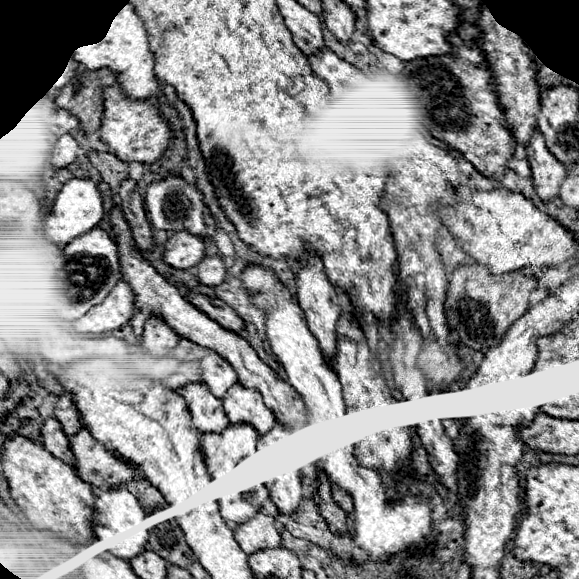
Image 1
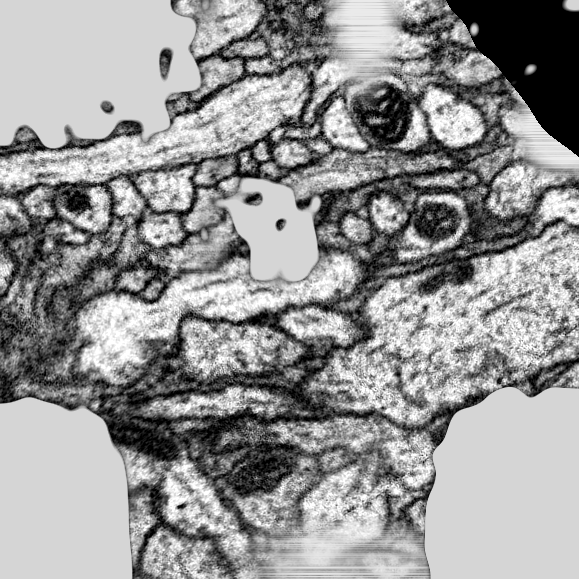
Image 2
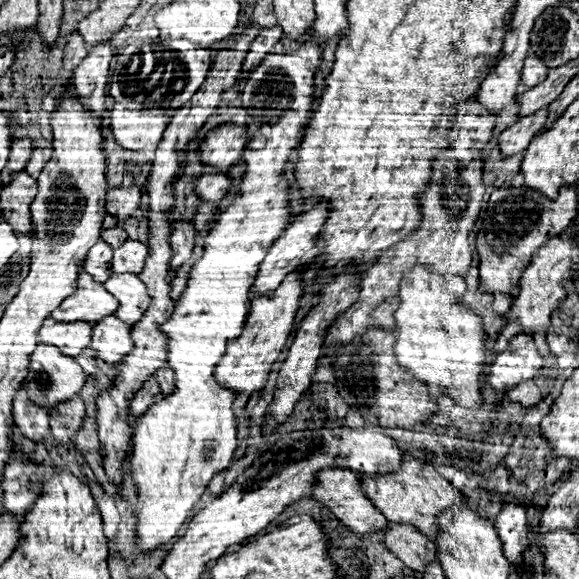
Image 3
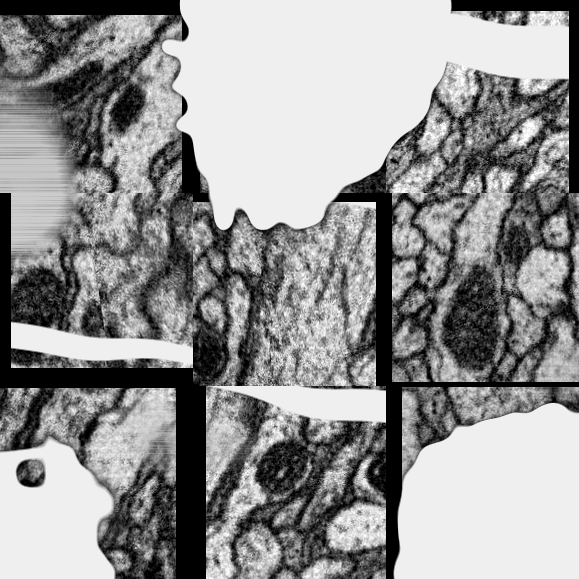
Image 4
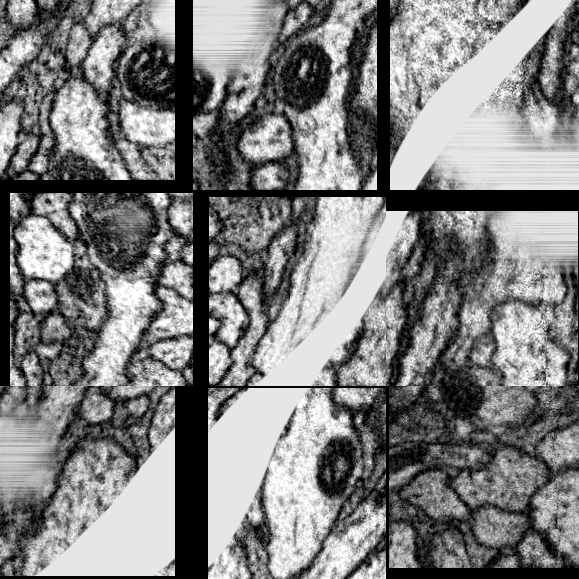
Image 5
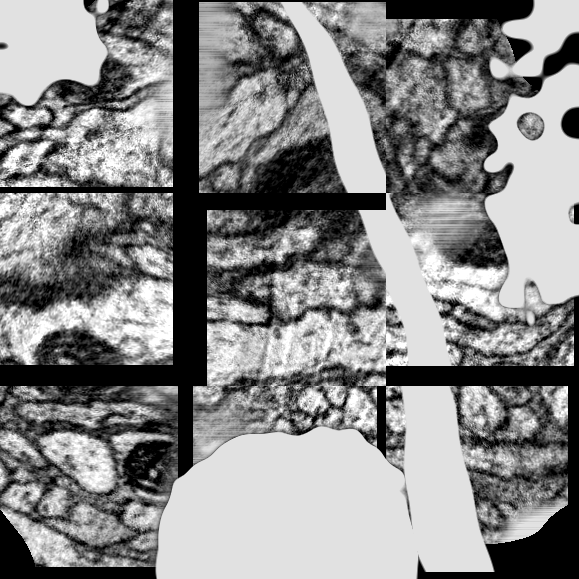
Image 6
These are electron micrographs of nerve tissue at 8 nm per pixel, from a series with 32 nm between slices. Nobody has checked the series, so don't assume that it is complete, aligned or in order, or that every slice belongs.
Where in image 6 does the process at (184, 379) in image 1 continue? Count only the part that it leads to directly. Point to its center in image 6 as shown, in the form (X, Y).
(302, 421)

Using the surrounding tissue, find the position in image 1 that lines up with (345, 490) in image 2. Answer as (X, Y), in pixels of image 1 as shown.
(475, 231)

